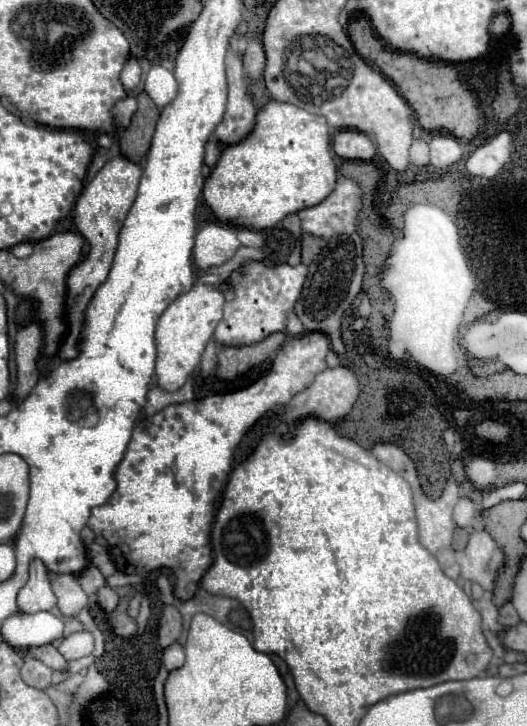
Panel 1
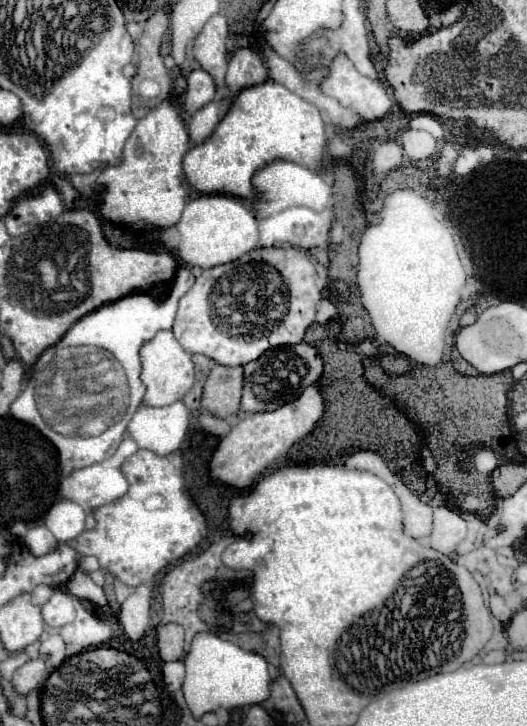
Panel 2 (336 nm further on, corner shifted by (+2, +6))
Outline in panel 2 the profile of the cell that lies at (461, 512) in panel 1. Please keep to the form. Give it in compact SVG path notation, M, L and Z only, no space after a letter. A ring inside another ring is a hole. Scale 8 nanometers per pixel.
M437 507L433 511L433 531L429 535L429 547L445 555L453 555L457 545L465 539L467 523L451 509Z

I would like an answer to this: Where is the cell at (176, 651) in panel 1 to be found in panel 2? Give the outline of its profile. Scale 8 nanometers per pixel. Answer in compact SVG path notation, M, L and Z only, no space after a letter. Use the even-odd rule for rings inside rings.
M171 661L163 665L163 679L167 685L169 693L175 693L177 689L181 689L183 679L185 679L185 667L183 661Z

